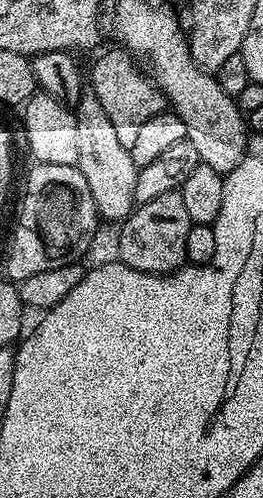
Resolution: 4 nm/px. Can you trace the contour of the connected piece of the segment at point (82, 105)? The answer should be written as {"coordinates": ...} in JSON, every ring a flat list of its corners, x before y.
{"coordinates":[[90,85,81,90,80,99,74,105,74,114,78,125,76,164,86,177,91,196,94,197,97,214,106,221,122,221,132,213,136,205,133,195,139,168,134,165,131,150,118,140,114,125,106,115,106,109,98,101]]}

